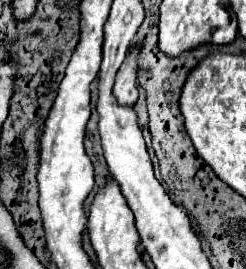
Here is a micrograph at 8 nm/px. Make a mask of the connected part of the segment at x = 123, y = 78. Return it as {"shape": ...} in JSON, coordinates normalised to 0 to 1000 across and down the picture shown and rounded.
{"shape":[[[553,178],[528,193],[512,230],[488,245],[472,275],[472,305],[455,327],[463,364],[496,394],[545,394],[561,372],[561,327],[553,327]]]}

